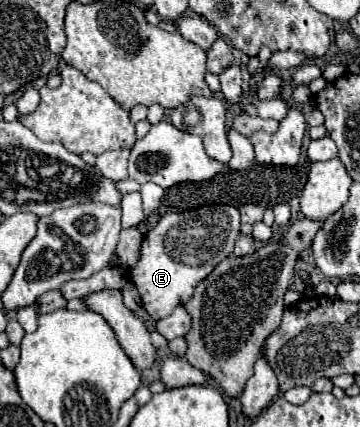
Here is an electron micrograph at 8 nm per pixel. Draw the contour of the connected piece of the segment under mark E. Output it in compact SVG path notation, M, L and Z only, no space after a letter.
M205 205L191 213L165 213L159 223L147 231L141 259L129 273L141 295L141 307L153 319L163 319L171 315L177 305L187 303L195 293L195 285L233 253L239 225L241 215L233 205Z

